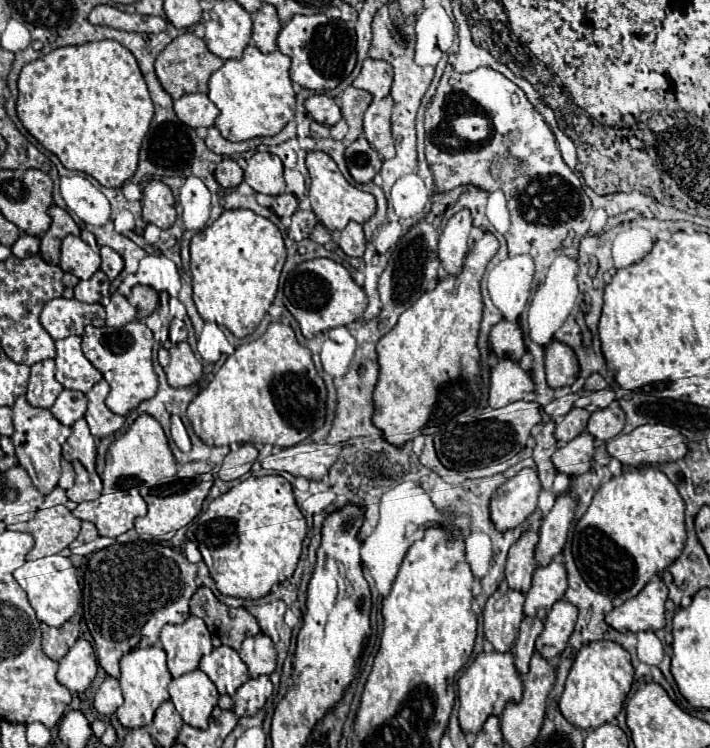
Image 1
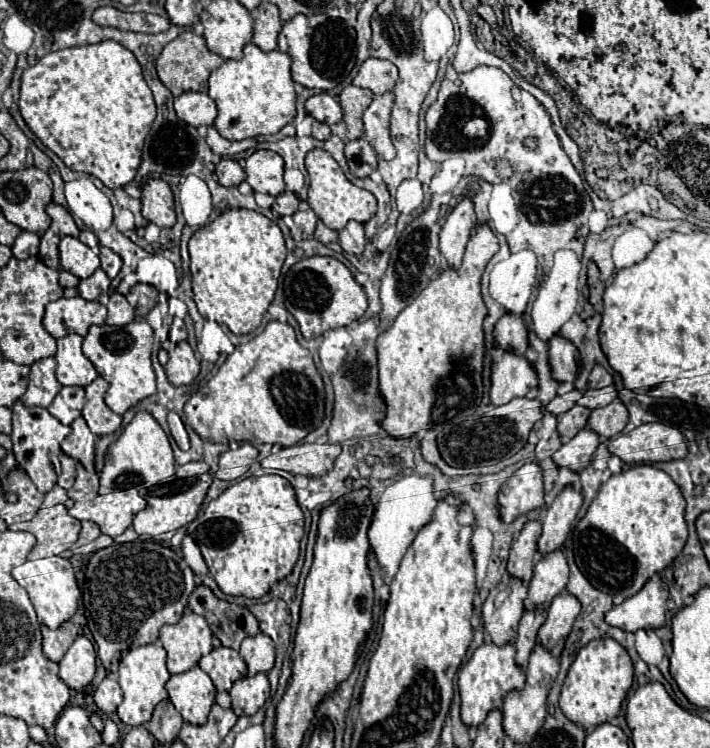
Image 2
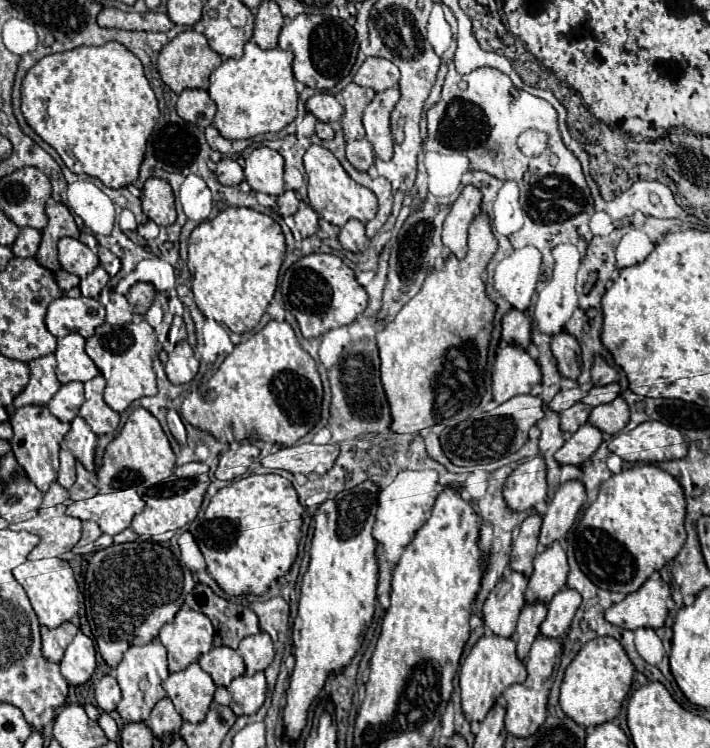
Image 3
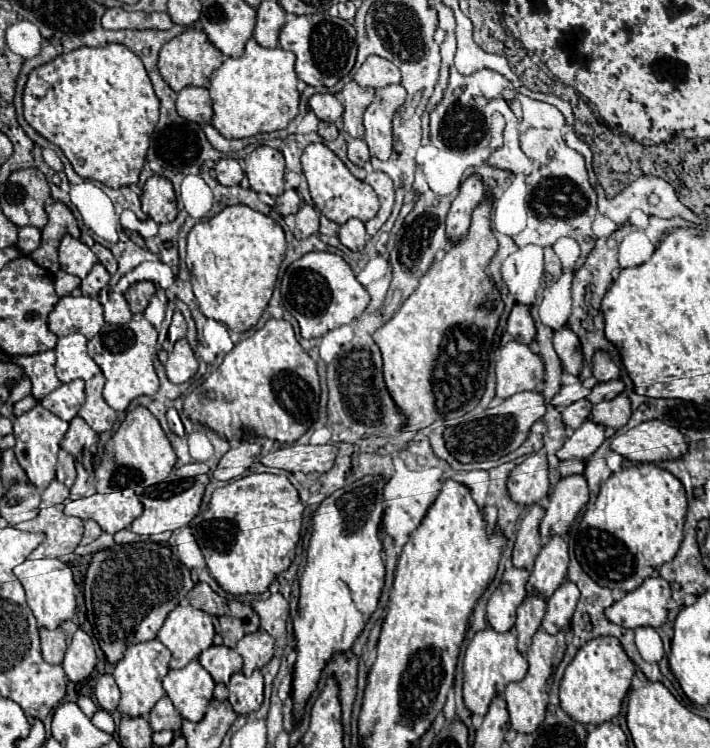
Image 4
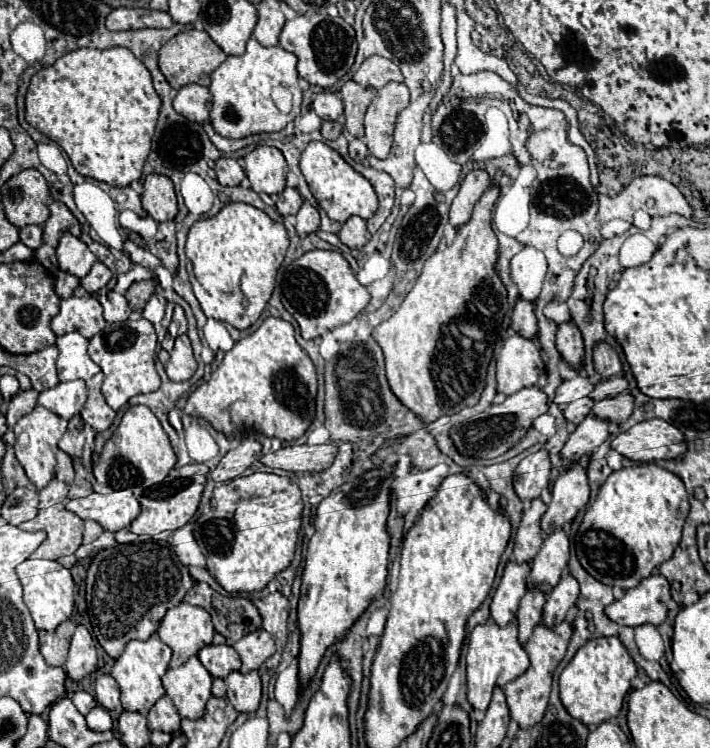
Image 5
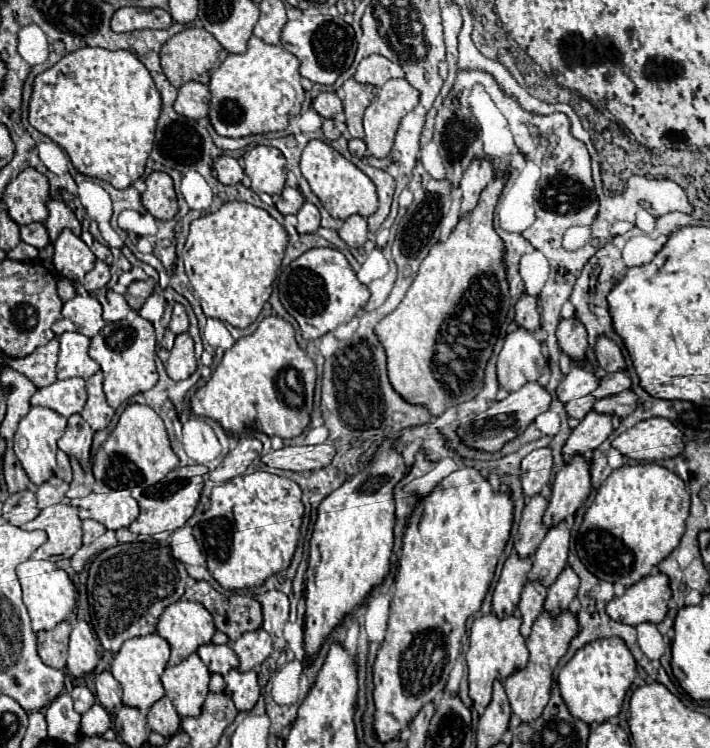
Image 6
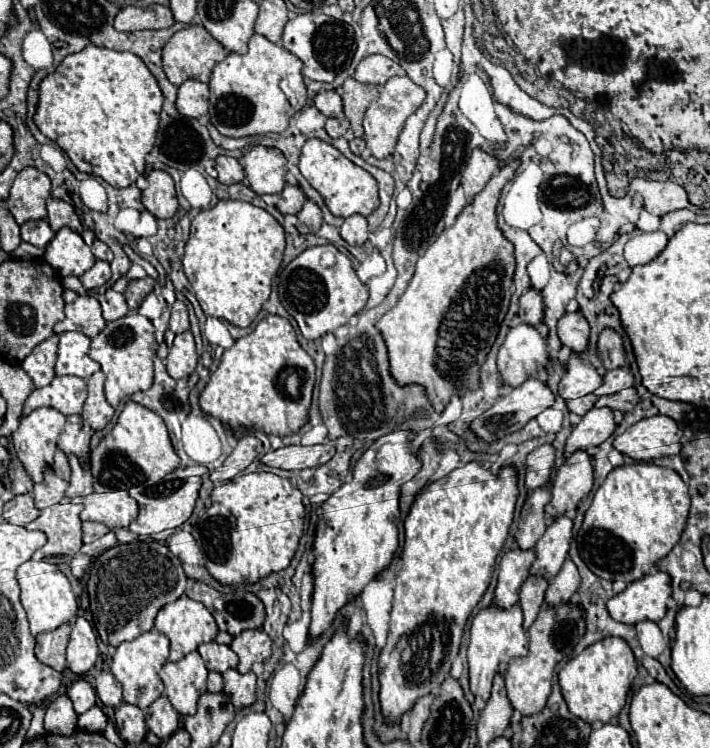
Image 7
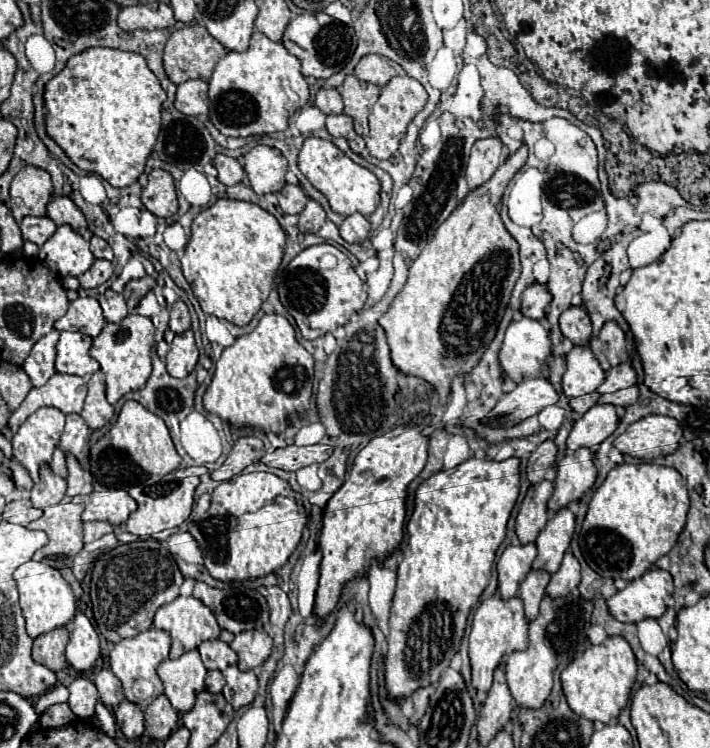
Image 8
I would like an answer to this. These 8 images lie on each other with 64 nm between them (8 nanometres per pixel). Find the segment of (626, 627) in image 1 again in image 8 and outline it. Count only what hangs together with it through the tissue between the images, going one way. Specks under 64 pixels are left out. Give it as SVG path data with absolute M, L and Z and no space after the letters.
M652 568L644 572L640 578L630 580L628 586L606 600L610 614L620 622L640 622L644 618L660 618L666 612L666 598L674 592L672 576L666 570Z

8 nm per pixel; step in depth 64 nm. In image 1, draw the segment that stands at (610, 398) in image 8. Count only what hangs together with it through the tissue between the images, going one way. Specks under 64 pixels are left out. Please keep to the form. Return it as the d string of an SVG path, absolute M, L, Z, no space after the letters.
M614 400L608 408L604 410L596 410L590 420L588 420L588 432L600 440L600 442L606 442L614 436L618 436L622 432L626 424L626 414L624 410L620 408L620 404Z

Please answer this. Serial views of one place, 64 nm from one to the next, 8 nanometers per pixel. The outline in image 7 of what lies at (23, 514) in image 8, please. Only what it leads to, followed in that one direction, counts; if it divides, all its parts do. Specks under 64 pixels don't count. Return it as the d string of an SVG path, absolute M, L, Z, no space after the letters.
M22 494L22 496L16 496L16 498L12 498L10 502L4 504L4 514L2 516L10 524L26 526L28 522L32 522L40 516L40 510L34 506L32 494Z

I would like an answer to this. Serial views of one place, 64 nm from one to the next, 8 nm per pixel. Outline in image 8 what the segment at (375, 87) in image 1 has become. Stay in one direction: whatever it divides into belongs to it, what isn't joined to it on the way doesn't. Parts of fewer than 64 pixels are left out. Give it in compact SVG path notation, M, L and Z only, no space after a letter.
M366 54L362 56L362 60L358 62L354 74L364 80L364 82L372 82L376 86L384 86L388 84L390 78L404 74L404 68L400 64L396 64L394 60L380 56L380 54Z

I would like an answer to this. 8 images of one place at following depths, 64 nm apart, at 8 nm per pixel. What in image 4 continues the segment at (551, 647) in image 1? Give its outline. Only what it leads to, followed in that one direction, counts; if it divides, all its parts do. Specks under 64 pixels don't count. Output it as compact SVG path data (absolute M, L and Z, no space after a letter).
M564 580L546 602L548 606L546 606L546 614L542 620L542 628L550 634L556 634L558 630L562 630L574 614L578 596L580 596L578 586L570 580Z

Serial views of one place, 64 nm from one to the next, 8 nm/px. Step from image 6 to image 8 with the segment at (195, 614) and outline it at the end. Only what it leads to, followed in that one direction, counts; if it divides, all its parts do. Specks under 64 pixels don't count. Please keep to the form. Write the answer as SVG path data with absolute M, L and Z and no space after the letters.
M178 596L174 602L156 610L154 626L172 636L170 658L178 658L188 650L196 650L202 642L220 636L220 626L214 614L194 596Z

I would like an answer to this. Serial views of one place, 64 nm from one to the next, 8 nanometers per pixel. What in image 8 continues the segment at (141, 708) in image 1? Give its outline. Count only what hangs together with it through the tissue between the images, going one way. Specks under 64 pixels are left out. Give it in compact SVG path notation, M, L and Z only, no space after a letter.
M158 628L138 632L134 638L124 638L114 644L114 650L110 652L110 668L122 680L126 700L138 704L140 708L146 708L156 696L164 692L164 686L156 674L156 668L162 660L168 658L168 650L170 650L170 634Z

